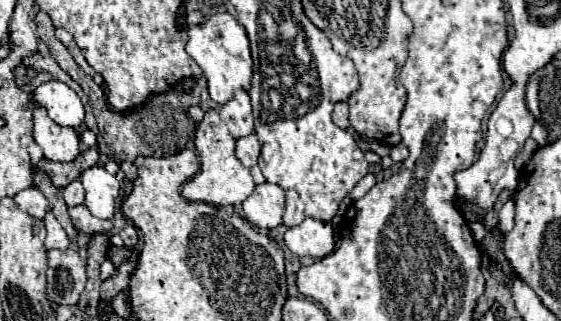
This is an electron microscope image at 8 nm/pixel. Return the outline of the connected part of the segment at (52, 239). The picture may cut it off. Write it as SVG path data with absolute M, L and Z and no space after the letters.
M51 211L45 213L45 229L47 229L47 239L45 239L45 249L67 249L69 247L69 237L63 231L61 223L55 219L55 215Z

